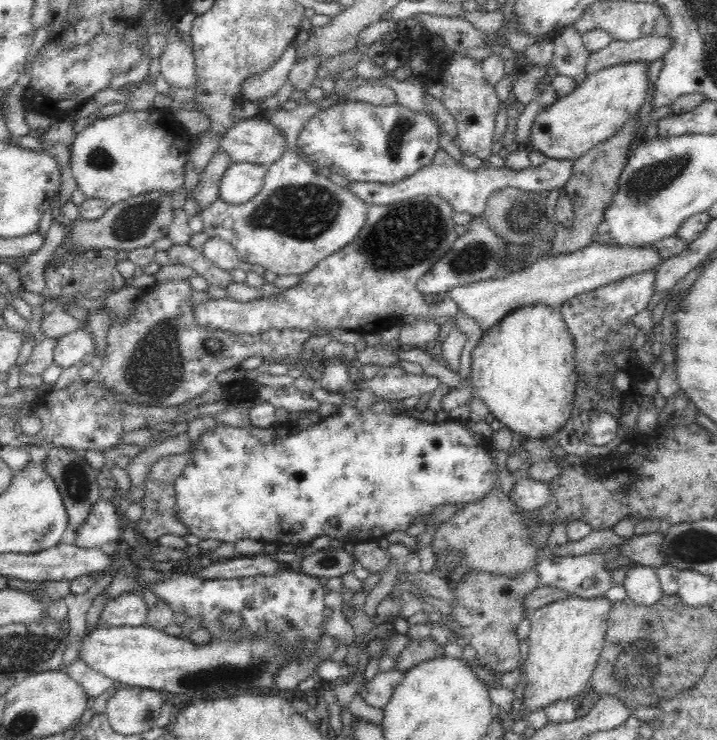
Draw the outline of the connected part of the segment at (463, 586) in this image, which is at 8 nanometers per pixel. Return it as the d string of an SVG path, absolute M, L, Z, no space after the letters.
M530 569L517 577L504 577L502 575L492 575L486 572L467 572L458 582L454 589L456 595L456 606L452 608L454 622L446 626L460 634L466 641L474 647L478 653L477 663L486 665L494 673L504 674L514 671L522 665L520 653L520 640L517 638L517 627L520 622L528 616L529 611L523 606L523 599L534 591L538 586L538 573L536 569Z

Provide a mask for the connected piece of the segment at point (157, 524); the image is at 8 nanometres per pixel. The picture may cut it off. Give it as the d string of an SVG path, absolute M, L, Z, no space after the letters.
M171 454L164 458L159 458L150 467L148 478L145 484L144 512L141 518L135 522L135 528L144 541L159 539L164 534L175 534L184 536L190 534L190 529L186 529L180 519L176 517L174 504L176 504L176 493L174 493L174 481L187 467L188 457Z

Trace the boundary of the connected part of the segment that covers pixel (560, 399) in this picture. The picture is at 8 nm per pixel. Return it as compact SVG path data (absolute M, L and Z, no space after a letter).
M543 302L526 304L526 306L515 308L512 312L508 312L508 314L504 316L504 318L501 318L494 326L491 326L488 330L483 332L479 342L470 353L470 358L471 367L469 377L476 395L486 403L486 406L495 418L502 422L502 424L505 424L511 431L521 434L522 436L540 439L544 438L544 436L555 435L558 430L564 431L566 429L566 423L569 422L568 420L571 421L572 415L576 411L573 406L576 390L576 363L574 363L573 338L568 332L567 324L563 319L563 314L560 309L552 308Z

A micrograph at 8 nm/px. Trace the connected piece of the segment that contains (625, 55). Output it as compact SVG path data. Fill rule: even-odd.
M653 33L631 41L612 40L602 50L590 53L588 62L584 66L584 73L589 75L601 68L622 62L632 62L632 60L650 63L658 58L663 58L672 44L671 36L659 37Z

